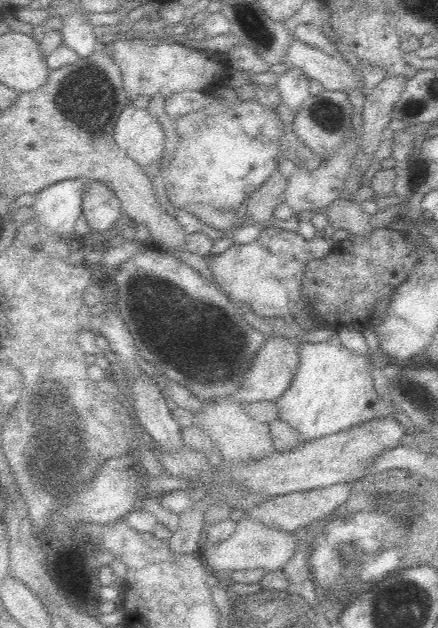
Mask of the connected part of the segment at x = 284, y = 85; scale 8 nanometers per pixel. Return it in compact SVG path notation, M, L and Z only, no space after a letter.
M288 68L288 72L277 79L277 88L280 94L282 105L293 114L306 101L309 94L309 79L297 68Z

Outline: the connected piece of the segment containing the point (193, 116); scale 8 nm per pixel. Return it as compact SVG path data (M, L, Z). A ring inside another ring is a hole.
M246 95L234 99L212 98L201 109L180 116L176 120L176 132L180 140L170 166L166 164L166 170L163 169L159 183L161 195L164 197L164 192L168 192L168 198L174 204L174 206L166 206L171 211L186 211L188 204L198 202L224 212L236 212L258 186L262 186L278 171L282 159L280 138L285 130L277 116L277 111Z

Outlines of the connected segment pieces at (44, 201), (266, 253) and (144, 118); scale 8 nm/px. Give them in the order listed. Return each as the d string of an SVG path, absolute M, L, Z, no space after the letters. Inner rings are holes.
M68 179L44 188L38 195L28 200L32 204L32 220L40 229L54 237L72 236L76 220L82 215L82 198L86 179Z
M280 224L268 225L250 244L231 244L219 248L207 259L209 274L230 297L240 302L260 318L288 316L303 330L318 329L312 321L310 310L302 301L302 278L308 262L323 259L334 248L334 242L318 233L311 238L303 237L296 230L285 230Z
M130 101L116 122L114 136L118 148L144 170L162 158L164 132L157 114L147 108L136 107Z

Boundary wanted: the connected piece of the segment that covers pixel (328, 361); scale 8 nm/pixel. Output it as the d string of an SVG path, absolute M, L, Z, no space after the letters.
M336 332L326 333L320 342L299 345L299 365L291 385L276 401L278 418L292 424L304 440L328 436L363 422L380 419L384 414L400 410L392 402L380 398L372 380L376 353L360 356L340 343Z

